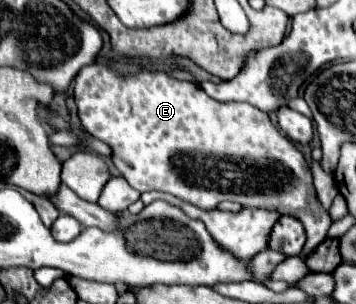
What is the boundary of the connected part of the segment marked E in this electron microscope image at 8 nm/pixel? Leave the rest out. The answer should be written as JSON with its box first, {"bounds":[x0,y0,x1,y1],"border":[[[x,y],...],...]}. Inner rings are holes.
{"bounds":[74,63,332,257],"border":[[[102,63],[86,65],[74,79],[74,97],[84,129],[108,143],[114,151],[112,163],[120,175],[138,191],[172,193],[202,209],[216,209],[220,201],[236,201],[242,207],[274,209],[280,215],[298,217],[308,233],[302,257],[308,257],[324,239],[332,219],[322,209],[312,183],[312,171],[294,143],[272,125],[270,117],[248,103],[220,103],[208,97],[200,85],[176,81],[160,71],[122,75]]]}

